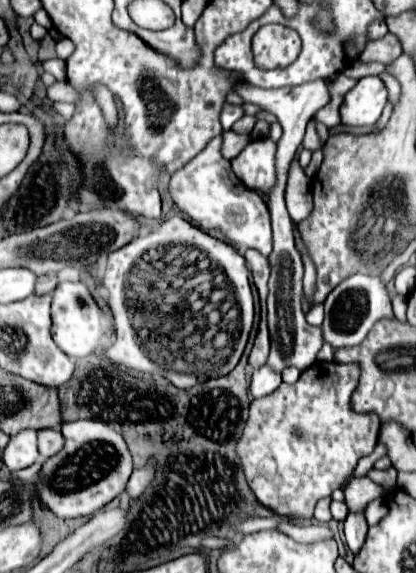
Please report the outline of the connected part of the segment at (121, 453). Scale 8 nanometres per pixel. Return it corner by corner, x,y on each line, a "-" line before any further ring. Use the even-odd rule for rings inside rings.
98,420
64,422
62,434
66,438
62,452
46,460
38,478
40,500
60,518
90,516
124,490
132,474
130,450
118,432

